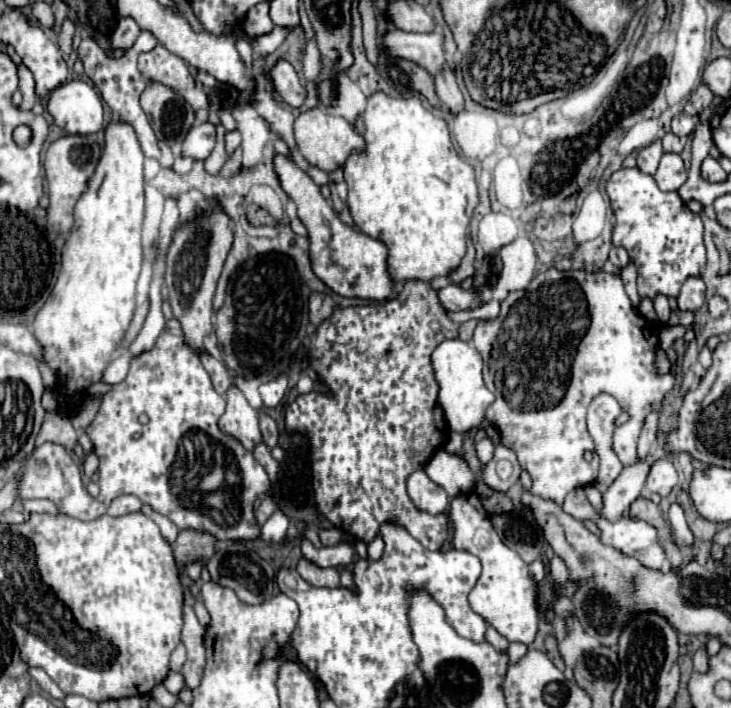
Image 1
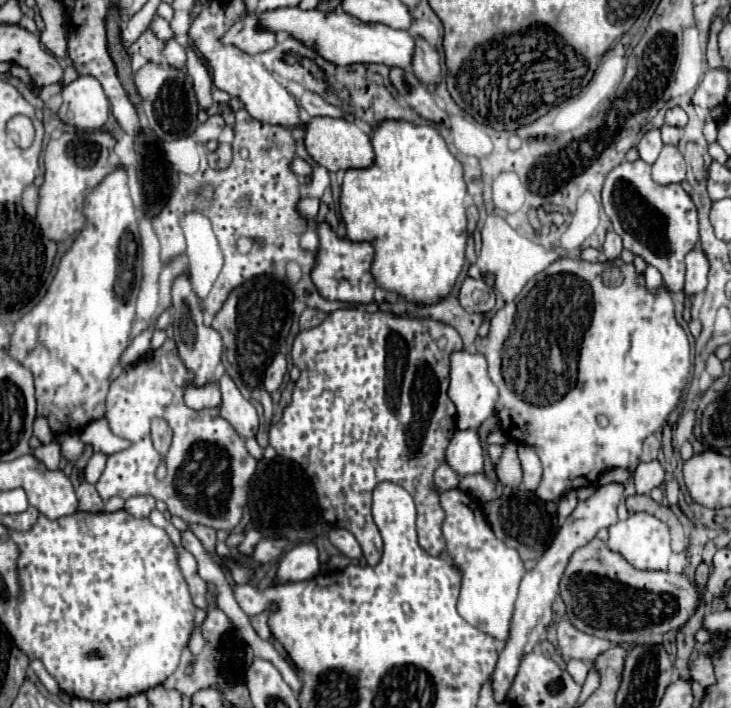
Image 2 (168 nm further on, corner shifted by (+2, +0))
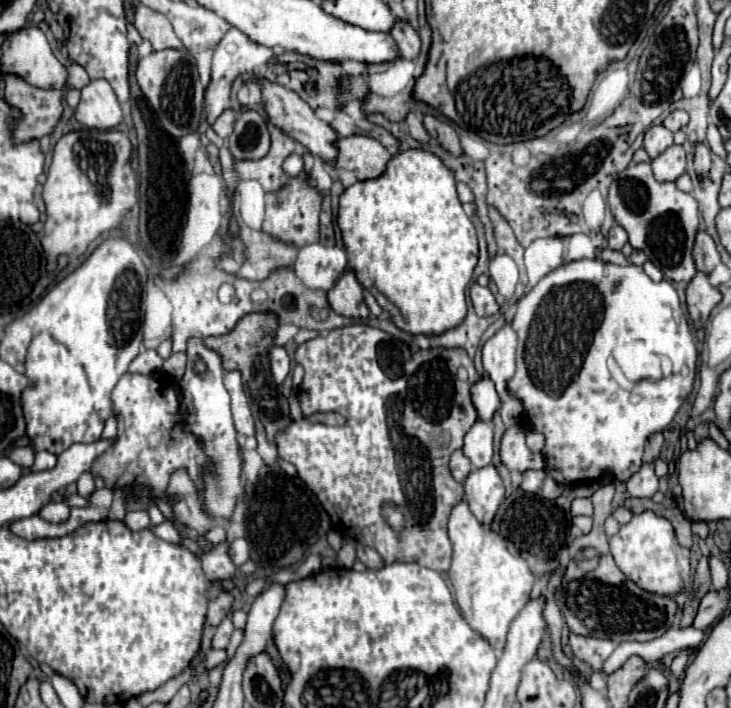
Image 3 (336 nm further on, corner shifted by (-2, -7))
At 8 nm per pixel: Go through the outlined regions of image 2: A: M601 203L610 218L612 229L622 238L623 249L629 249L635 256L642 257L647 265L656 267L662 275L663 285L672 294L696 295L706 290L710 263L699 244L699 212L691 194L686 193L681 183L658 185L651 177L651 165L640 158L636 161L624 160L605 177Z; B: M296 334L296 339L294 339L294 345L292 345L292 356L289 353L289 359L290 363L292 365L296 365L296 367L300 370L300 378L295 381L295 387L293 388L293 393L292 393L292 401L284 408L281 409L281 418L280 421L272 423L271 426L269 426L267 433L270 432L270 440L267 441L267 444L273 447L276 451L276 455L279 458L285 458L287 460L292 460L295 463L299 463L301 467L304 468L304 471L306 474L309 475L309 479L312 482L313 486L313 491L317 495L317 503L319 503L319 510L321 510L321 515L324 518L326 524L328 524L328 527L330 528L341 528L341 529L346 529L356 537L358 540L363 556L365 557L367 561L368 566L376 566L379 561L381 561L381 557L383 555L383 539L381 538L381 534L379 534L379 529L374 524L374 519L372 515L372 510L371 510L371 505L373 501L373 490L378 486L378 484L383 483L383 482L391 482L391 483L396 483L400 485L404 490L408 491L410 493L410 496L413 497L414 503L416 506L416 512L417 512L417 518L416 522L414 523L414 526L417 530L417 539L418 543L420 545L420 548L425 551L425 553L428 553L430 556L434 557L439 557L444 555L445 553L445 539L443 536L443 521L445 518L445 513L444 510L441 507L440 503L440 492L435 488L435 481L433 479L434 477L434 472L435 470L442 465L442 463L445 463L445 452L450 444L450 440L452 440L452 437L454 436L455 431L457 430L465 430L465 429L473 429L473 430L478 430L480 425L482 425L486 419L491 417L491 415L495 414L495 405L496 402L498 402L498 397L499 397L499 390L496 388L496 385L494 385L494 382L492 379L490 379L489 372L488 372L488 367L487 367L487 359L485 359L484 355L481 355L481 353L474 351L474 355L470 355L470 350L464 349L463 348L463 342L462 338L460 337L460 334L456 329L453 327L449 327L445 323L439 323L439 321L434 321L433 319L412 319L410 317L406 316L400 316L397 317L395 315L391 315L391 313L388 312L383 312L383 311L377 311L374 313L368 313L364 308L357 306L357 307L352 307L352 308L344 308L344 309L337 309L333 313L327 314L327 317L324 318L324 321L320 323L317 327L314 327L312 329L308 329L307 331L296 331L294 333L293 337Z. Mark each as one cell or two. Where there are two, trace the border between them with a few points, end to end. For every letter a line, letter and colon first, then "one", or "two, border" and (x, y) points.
A: two, border (699, 245), (694, 246), (685, 255), (683, 292)
B: two, border (463, 349), (450, 356), (447, 388), (447, 395), (456, 410), (454, 422), (457, 429)

